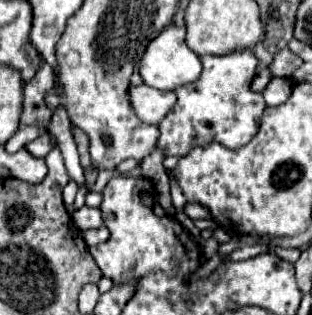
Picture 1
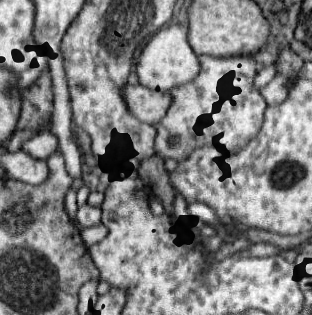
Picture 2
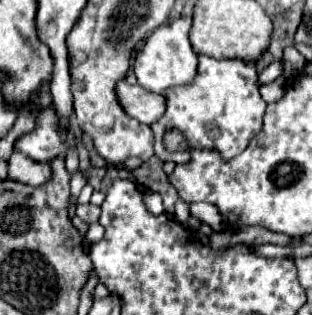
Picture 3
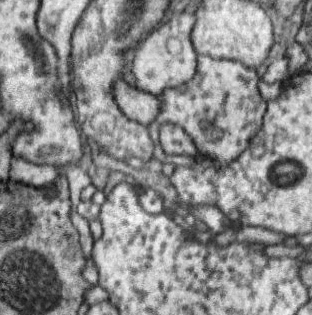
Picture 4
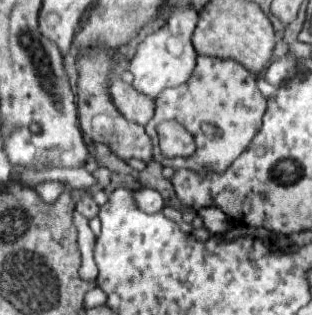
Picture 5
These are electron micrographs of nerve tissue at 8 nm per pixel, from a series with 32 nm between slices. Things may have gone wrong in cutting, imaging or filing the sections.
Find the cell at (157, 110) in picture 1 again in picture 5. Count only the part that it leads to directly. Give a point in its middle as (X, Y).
(139, 109)

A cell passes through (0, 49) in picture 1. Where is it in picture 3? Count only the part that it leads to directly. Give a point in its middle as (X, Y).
(3, 35)

